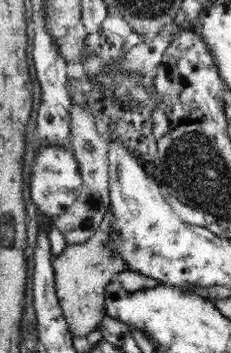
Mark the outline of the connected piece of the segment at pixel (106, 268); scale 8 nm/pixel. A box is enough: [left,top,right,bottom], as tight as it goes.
[52,207,127,337]

